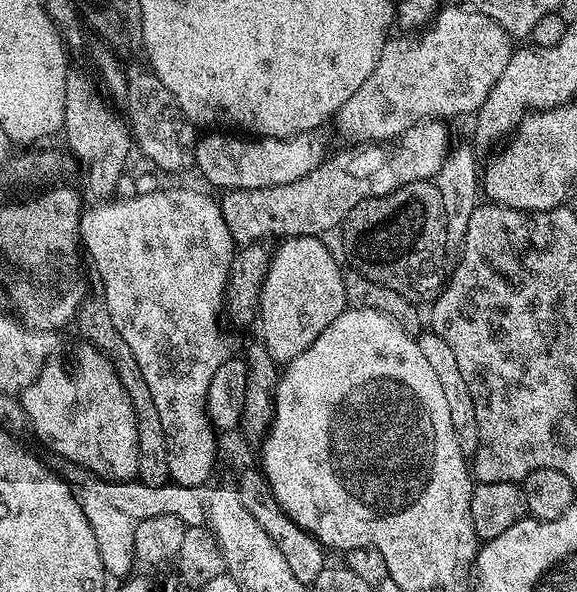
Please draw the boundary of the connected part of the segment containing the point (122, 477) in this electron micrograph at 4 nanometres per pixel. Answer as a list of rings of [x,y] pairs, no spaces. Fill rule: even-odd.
[[[92,348],[89,351],[81,356],[76,370],[66,370],[56,360],[47,362],[38,377],[19,395],[18,401],[24,409],[25,419],[48,441],[56,456],[86,468],[98,478],[126,482],[135,479],[138,472],[138,424],[134,408],[122,380],[118,380],[116,369],[99,350]]]

